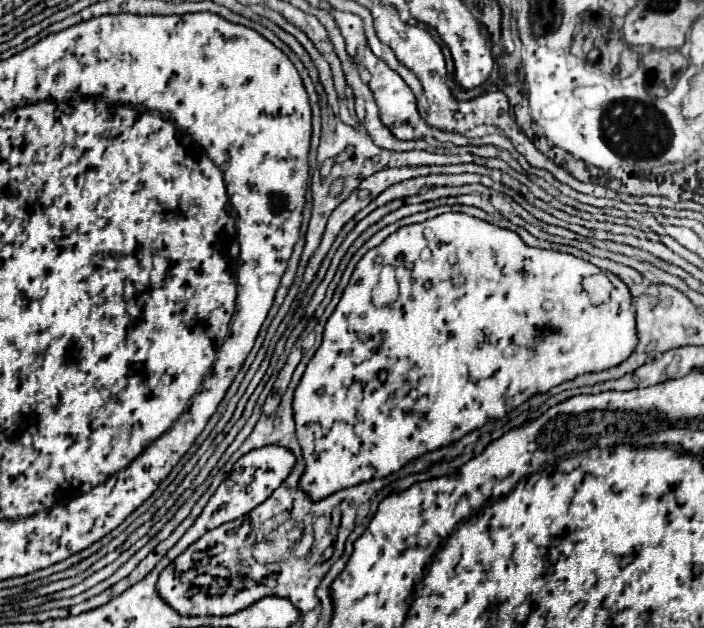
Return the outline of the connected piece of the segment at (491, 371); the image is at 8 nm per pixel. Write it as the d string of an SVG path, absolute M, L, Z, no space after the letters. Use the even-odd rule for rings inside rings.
M449 212L441 214L433 220L425 220L421 224L411 224L399 228L395 234L391 234L387 240L383 240L379 246L371 248L355 266L355 272L335 308L335 312L329 316L323 332L323 344L307 364L307 370L295 390L293 398L293 416L297 424L297 440L303 448L303 460L307 464L307 472L303 474L303 480L299 480L299 486L313 498L321 500L323 496L329 496L331 492L361 484L363 480L371 480L375 476L389 476L391 472L397 472L403 468L409 460L447 446L467 432L481 428L491 418L501 418L509 410L523 404L531 394L547 392L551 386L557 386L565 380L573 380L579 374L585 372L599 372L605 368L611 368L615 364L621 364L635 348L635 310L631 304L631 294L627 286L613 276L611 272L601 272L597 266L579 260L571 254L561 254L553 250L541 250L527 246L515 232L493 226L485 220ZM385 266L395 268L395 278L399 284L399 294L395 300L383 300L375 302L377 294L375 288L379 284L381 270ZM593 274L605 274L611 282L609 298L607 302L595 304L589 296L589 292L583 288L583 280L587 280Z

